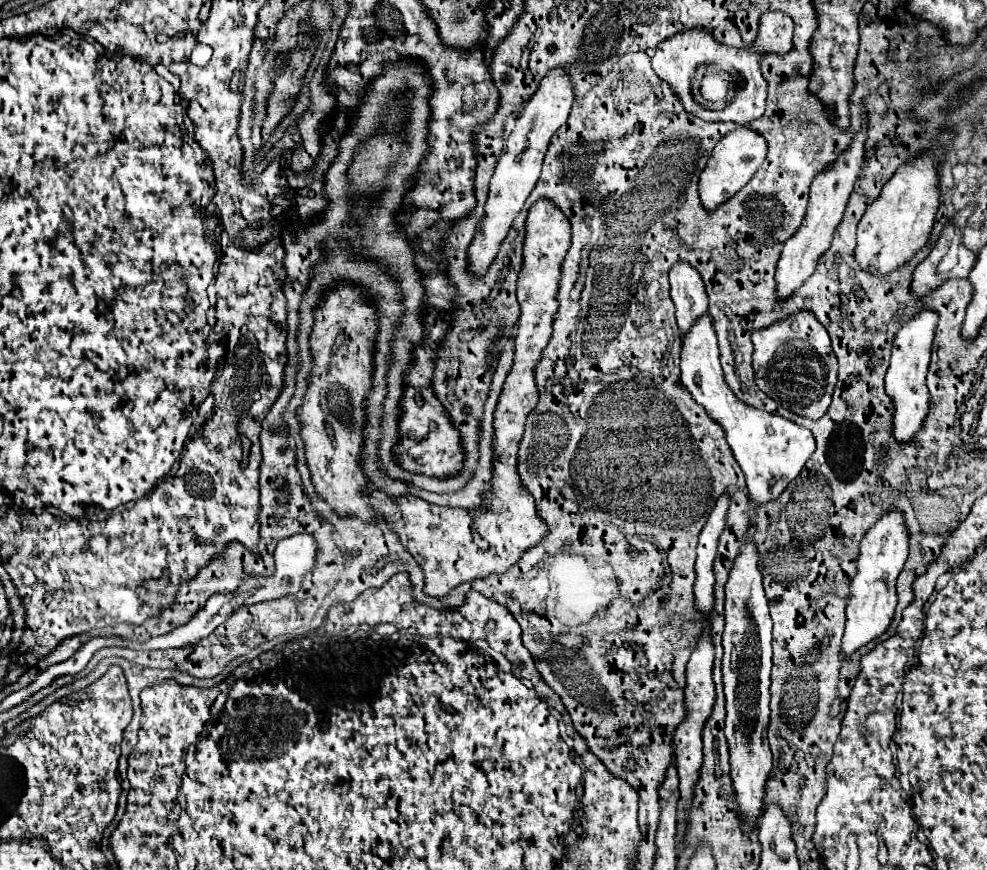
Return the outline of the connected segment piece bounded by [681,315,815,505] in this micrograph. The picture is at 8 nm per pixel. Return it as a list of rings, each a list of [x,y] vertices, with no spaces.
[[[703,315],[699,319],[699,325],[695,325],[691,333],[687,333],[687,341],[683,341],[681,383],[689,389],[693,399],[707,411],[707,415],[725,429],[725,437],[733,451],[733,457],[745,473],[751,501],[755,505],[763,505],[767,501],[777,499],[783,489],[801,473],[803,465],[815,451],[813,433],[779,415],[749,407],[733,395],[733,391],[723,379],[719,349],[709,315]]]

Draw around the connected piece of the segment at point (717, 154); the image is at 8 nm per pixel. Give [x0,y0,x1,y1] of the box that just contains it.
[699,127,767,211]

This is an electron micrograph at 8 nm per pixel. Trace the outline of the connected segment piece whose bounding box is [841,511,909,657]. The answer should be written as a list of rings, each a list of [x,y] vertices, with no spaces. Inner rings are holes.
[[[901,511],[883,513],[861,539],[859,557],[857,557],[857,575],[851,579],[851,585],[849,585],[847,627],[845,627],[843,645],[841,645],[843,657],[849,657],[859,647],[883,635],[885,629],[889,627],[897,605],[895,581],[907,561],[907,555],[909,555],[909,529],[903,513]]]

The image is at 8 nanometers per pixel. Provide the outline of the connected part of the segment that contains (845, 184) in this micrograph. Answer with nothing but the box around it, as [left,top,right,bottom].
[775,131,867,301]

